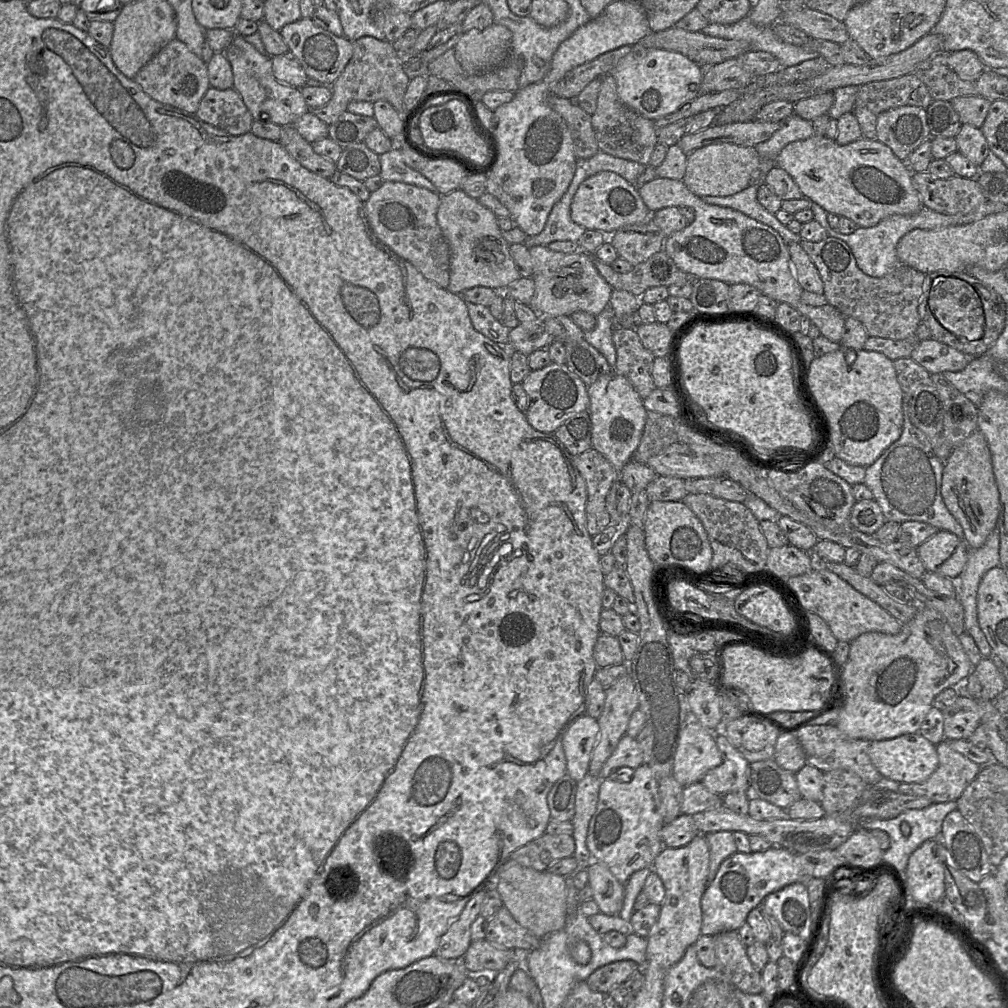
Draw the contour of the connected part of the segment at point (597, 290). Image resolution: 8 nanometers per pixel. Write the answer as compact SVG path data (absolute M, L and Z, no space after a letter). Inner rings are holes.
M534 245L529 250L534 261L535 282L530 306L540 316L570 316L576 311L597 316L608 308L613 288L599 274L587 253L565 254L543 245Z

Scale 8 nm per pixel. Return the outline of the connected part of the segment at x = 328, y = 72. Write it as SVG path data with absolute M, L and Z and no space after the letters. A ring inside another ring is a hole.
M301 18L289 23L279 31L289 51L302 65L306 75L323 85L332 85L342 74L353 55L353 42L345 36L336 36L316 25L311 18Z

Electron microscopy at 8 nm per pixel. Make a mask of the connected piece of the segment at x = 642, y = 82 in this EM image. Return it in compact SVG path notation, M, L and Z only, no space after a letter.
M635 47L612 71L620 99L645 118L655 120L696 98L704 75L701 65L687 56L661 48Z

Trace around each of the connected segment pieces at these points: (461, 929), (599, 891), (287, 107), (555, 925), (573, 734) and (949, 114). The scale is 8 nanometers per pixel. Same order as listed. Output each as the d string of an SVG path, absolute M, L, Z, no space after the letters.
M480 890L467 902L459 917L441 936L434 955L444 960L463 958L472 942L471 925L480 915L486 893L487 890Z
M592 861L586 868L589 876L588 884L593 890L593 900L603 914L619 915L624 900L625 887L611 873L606 865Z
M236 34L223 52L232 67L233 88L241 95L254 120L264 120L284 126L292 126L310 110L301 93L301 88L287 86L274 76L271 56L261 54L243 36Z
M508 859L493 877L493 883L513 918L537 937L544 938L564 929L567 918L566 877L546 870L537 871Z
M583 714L565 732L562 747L566 758L567 773L576 782L588 773L594 746L599 735L596 719Z
M934 100L926 108L926 113L932 138L937 136L956 137L962 123L950 101Z

